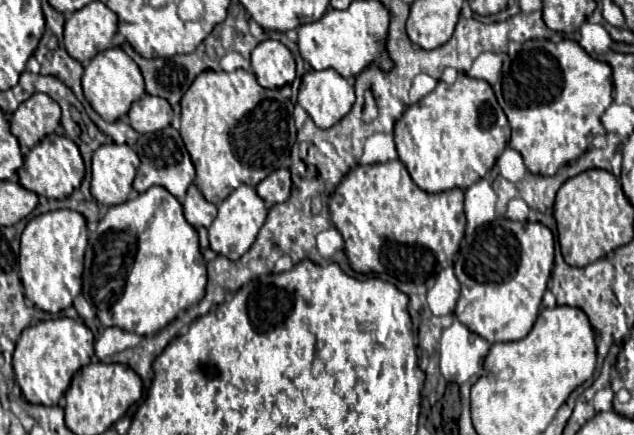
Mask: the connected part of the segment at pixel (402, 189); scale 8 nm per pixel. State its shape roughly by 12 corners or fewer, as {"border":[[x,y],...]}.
{"border":[[400,160],[330,196],[356,272],[422,284],[466,228],[464,192],[428,194]]}

